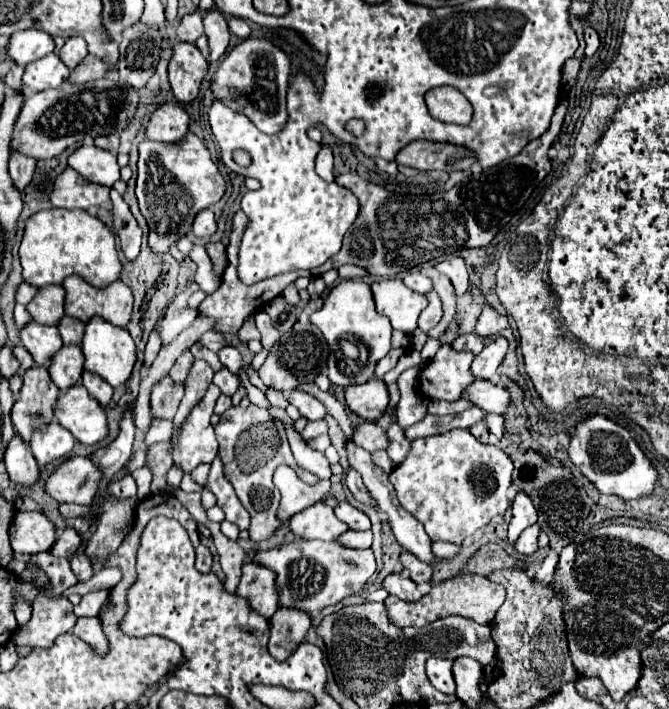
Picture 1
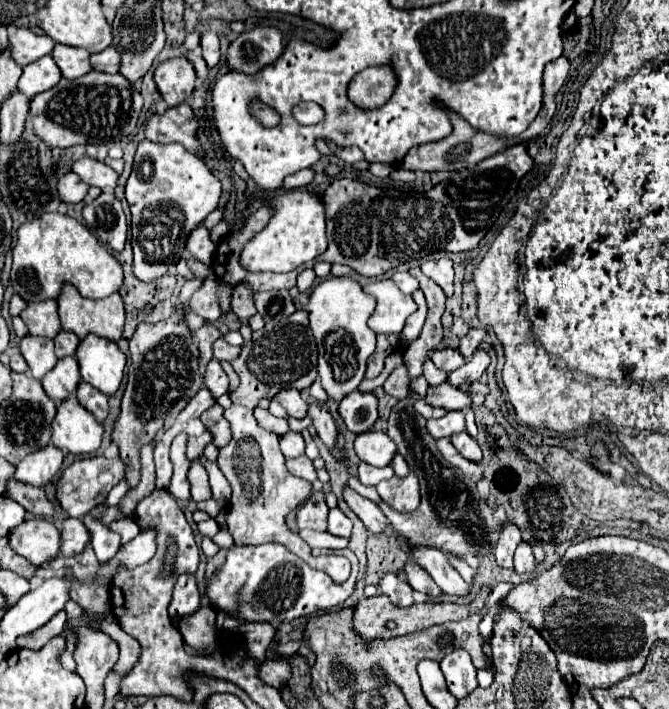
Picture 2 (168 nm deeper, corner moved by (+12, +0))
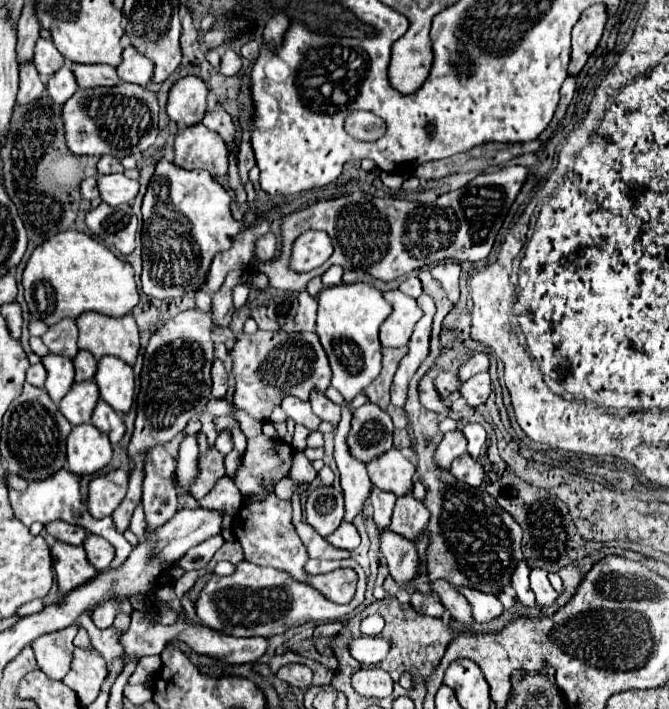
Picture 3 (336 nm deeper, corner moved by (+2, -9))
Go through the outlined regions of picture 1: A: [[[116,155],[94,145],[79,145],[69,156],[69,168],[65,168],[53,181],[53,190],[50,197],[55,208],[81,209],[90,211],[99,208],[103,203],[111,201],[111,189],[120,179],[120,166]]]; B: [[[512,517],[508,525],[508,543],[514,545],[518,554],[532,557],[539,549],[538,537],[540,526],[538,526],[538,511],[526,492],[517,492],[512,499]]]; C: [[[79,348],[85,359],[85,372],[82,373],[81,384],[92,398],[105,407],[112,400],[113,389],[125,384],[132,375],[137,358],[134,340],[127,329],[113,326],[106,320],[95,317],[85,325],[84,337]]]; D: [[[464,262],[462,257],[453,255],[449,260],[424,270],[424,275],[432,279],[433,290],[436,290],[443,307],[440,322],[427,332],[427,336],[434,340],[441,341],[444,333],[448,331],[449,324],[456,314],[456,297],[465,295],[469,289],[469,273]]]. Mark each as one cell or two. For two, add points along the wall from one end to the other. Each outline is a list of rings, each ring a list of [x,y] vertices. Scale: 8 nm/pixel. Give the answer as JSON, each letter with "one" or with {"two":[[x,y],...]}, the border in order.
{"A":{"two":[[69,167],[75,169],[86,179],[111,188]]},"B":{"two":[[536,523],[526,527],[519,534],[514,545]]},"C":{"two":[[85,370],[87,369],[99,375],[113,388]]},"D":{"two":[[434,267],[451,281],[456,296]]}}

